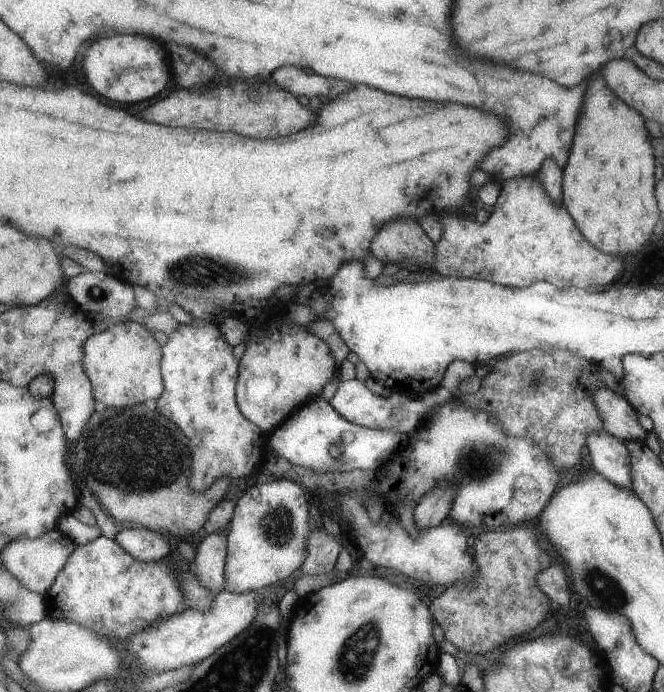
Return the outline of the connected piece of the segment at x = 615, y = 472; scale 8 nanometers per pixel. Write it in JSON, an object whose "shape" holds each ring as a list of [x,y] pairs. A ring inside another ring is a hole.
{"shape":[[[602,429],[589,434],[585,446],[597,474],[603,475],[615,486],[631,489],[631,455],[620,439],[613,438]]]}

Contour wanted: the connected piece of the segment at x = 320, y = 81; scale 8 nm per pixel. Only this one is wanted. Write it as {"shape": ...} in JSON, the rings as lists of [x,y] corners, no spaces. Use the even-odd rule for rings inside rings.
{"shape":[[[285,66],[285,68],[277,70],[277,74],[271,74],[271,78],[268,79],[270,82],[277,82],[281,89],[286,90],[294,97],[325,96],[331,100],[331,98],[339,98],[341,94],[345,94],[353,88],[353,84],[349,84],[349,82],[331,80],[331,78],[317,76],[317,74],[307,74],[295,66]]]}

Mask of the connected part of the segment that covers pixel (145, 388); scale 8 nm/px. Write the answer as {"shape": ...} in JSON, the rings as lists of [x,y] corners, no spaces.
{"shape":[[[121,320],[83,342],[84,372],[92,385],[92,394],[104,408],[121,408],[156,400],[164,390],[159,374],[159,344],[143,324]]]}

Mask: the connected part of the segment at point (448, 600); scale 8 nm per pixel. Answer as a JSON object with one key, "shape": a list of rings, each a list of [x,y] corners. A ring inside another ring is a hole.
{"shape":[[[533,522],[523,523],[508,529],[477,531],[473,539],[475,549],[473,558],[476,566],[480,568],[477,578],[471,578],[465,582],[465,586],[449,586],[430,604],[433,620],[439,624],[443,636],[447,642],[451,642],[458,650],[473,654],[483,654],[503,642],[509,636],[521,634],[523,638],[535,628],[541,620],[547,617],[547,612],[553,608],[548,596],[545,596],[535,580],[541,570],[545,570],[551,564],[549,552],[545,552],[537,542],[539,530]]]}

